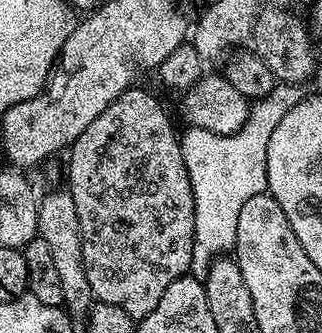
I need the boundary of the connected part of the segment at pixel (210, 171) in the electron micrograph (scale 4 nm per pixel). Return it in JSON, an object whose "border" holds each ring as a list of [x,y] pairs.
{"border":[[[276,82],[265,98],[250,104],[245,125],[232,135],[209,133],[209,129],[193,126],[182,132],[183,160],[195,202],[195,248],[190,274],[196,279],[206,280],[213,261],[234,248],[241,205],[245,205],[249,197],[257,197],[267,191],[269,137],[273,137],[273,129],[277,129],[281,117],[285,117],[285,113],[304,98],[305,91],[302,90],[302,86],[293,83]]]}

